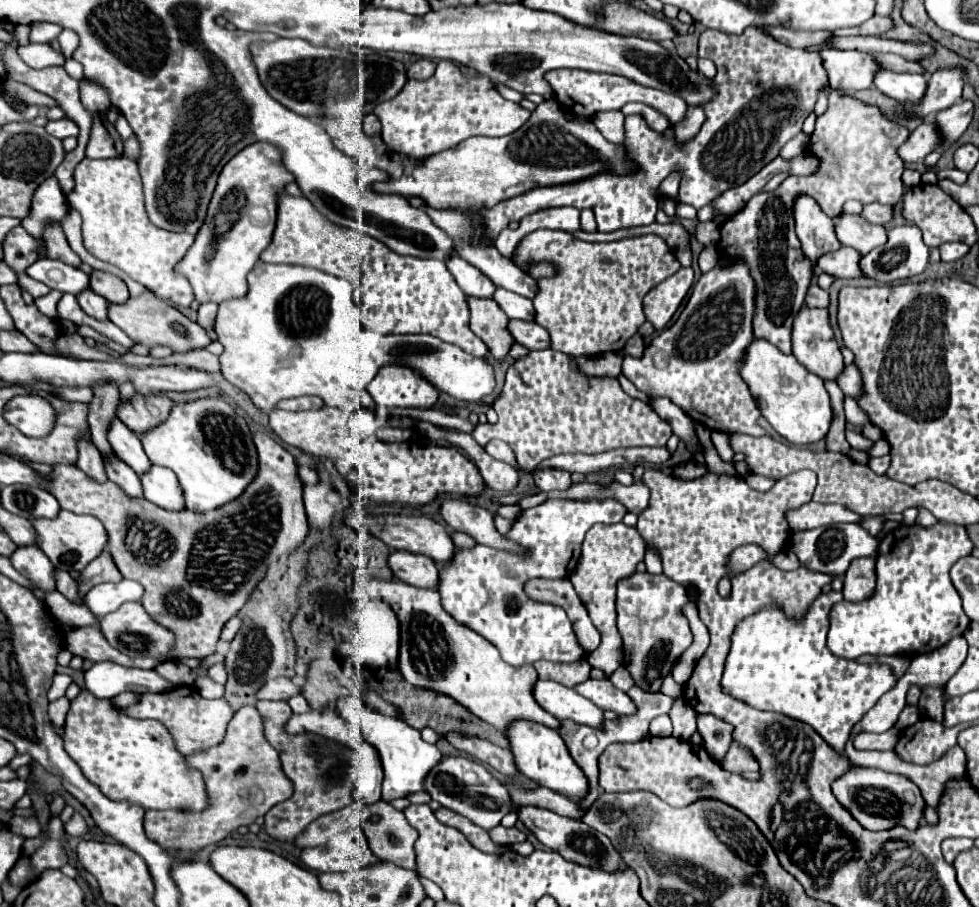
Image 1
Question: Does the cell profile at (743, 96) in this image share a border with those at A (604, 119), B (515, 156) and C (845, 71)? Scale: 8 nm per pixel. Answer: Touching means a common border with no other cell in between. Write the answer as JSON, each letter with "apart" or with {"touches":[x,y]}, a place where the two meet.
{"A":{"touches":[623,131]},"B":{"touches":[542,187]},"C":{"touches":[823,66]}}

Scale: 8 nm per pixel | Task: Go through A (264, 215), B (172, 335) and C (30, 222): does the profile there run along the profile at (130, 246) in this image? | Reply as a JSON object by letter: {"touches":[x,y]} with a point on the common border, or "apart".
{"A":{"touches":[185,276]},"B":{"touches":[162,298]},"C":{"touches":[68,202]}}

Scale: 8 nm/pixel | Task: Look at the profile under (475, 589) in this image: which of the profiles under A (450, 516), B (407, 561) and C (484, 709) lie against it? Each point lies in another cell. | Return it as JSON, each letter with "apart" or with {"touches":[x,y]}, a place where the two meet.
{"A":{"touches":[504,549]},"B":{"touches":[438,578]},"C":{"touches":[478,633]}}

